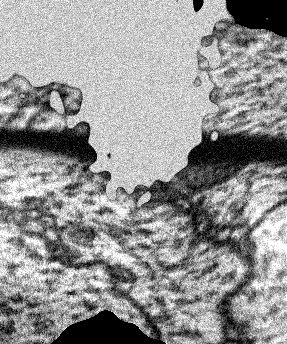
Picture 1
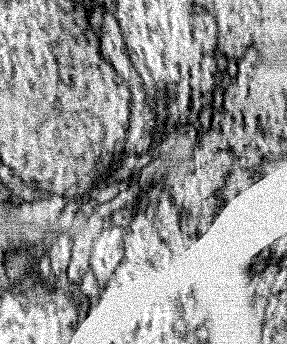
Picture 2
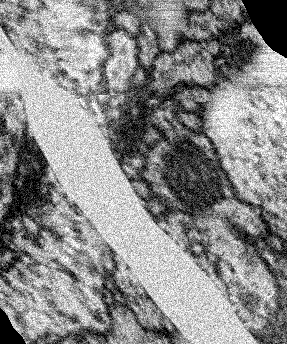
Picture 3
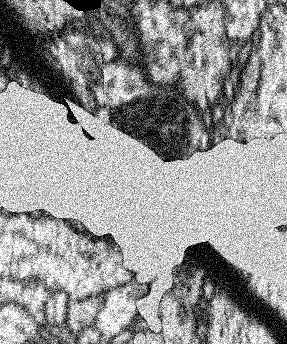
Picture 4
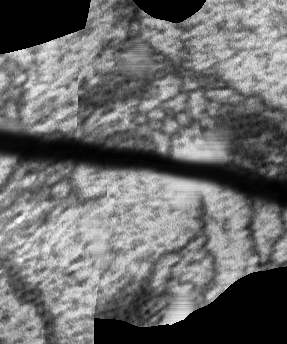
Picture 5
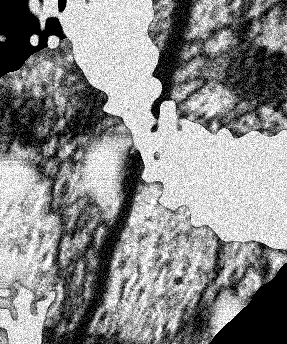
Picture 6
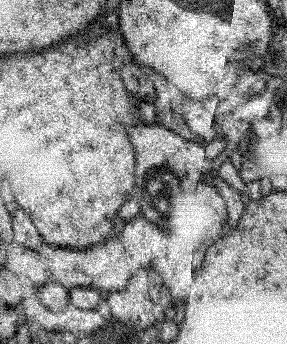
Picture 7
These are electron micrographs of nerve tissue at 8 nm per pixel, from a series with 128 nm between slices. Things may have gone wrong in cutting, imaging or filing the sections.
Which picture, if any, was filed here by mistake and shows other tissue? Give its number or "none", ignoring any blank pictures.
none

